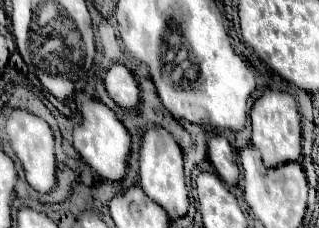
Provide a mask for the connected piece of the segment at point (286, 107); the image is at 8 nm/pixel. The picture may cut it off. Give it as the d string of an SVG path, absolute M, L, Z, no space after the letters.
M267 89L251 109L253 137L251 145L261 153L267 167L279 167L281 163L301 161L301 117L295 99L285 91Z

